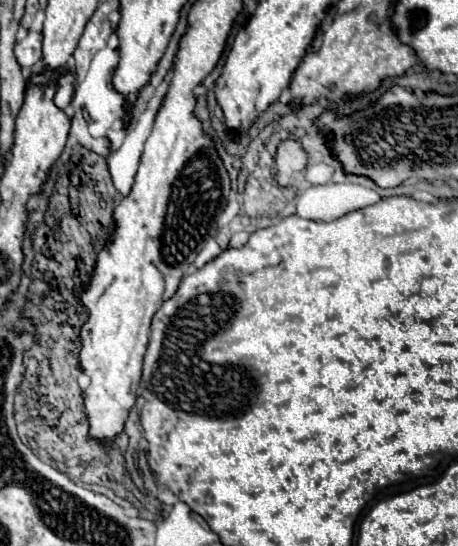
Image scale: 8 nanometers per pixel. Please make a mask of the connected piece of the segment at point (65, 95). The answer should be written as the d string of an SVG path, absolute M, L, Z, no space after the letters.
M68 69L68 73L60 77L60 85L58 85L58 91L56 91L56 97L54 97L54 103L60 109L66 109L66 105L70 103L70 97L72 97L72 81L74 81L74 73Z

